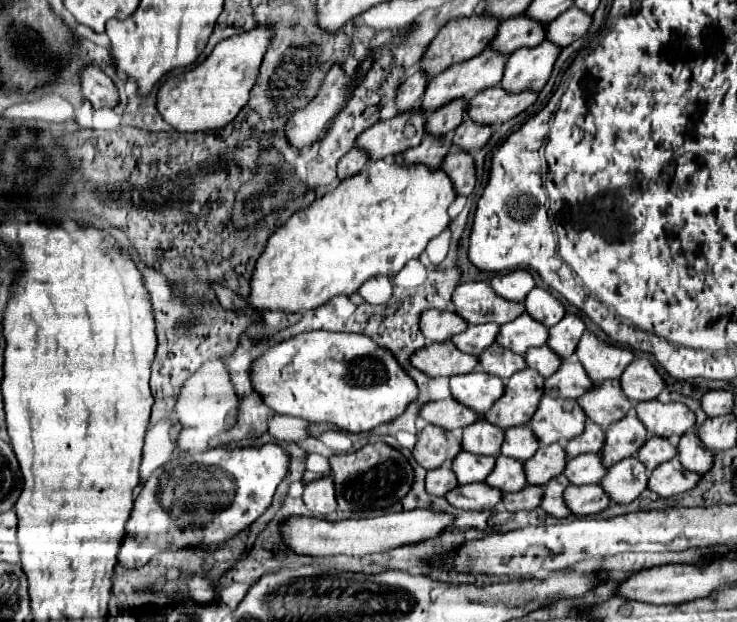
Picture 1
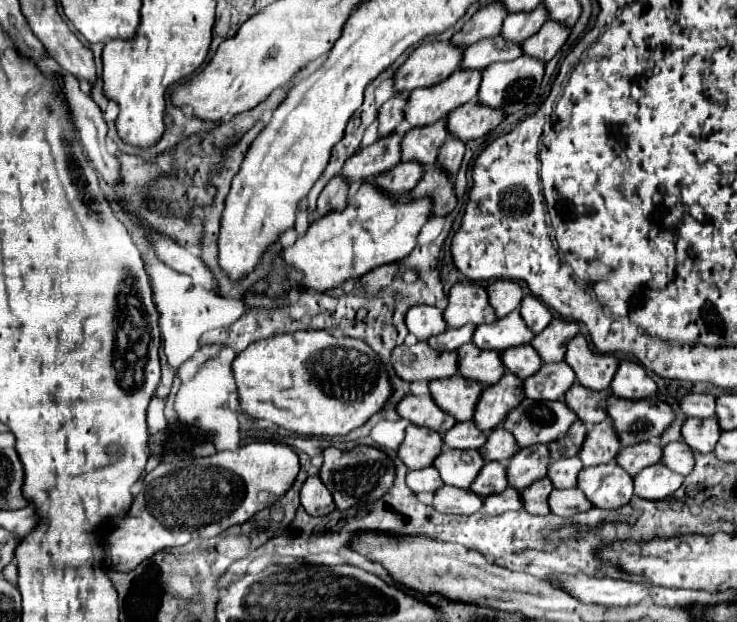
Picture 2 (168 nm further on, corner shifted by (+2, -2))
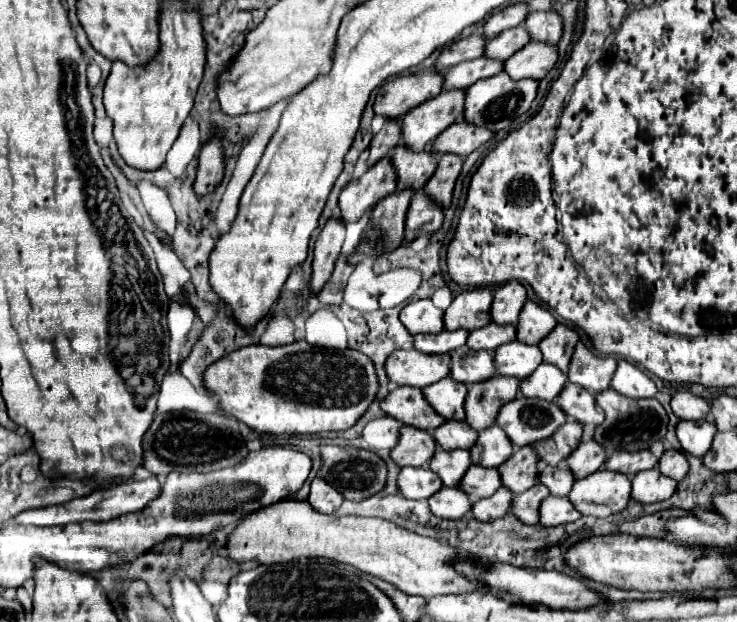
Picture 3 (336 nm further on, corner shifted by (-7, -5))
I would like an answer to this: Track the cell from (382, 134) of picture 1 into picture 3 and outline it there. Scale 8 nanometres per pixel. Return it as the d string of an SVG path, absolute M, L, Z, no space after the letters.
M384 158L366 174L344 186L338 200L340 220L344 224L358 222L370 208L374 208L374 204L392 192L396 192L396 172L390 158Z

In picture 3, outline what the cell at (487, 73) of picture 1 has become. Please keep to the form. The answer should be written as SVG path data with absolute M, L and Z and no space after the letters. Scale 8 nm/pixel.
M442 90L436 98L412 108L402 118L402 142L412 152L422 152L428 148L428 144L448 128L448 124L454 124L454 120L464 112L464 90Z

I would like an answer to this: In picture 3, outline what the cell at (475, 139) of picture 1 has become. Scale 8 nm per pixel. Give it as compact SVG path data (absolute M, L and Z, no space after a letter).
M442 154L438 158L438 168L436 168L434 176L424 186L424 194L428 194L428 198L432 198L442 208L446 208L450 204L450 200L452 200L454 182L456 182L456 178L458 178L458 174L462 170L462 162L464 160L460 156Z

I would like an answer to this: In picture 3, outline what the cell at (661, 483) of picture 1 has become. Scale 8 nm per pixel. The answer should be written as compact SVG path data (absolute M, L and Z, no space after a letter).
M658 468L638 472L632 478L632 500L640 504L652 504L652 502L662 502L668 500L676 492L678 482L660 474Z

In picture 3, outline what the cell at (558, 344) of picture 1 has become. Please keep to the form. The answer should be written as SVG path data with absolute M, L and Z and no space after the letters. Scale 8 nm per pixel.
M556 324L556 328L538 344L538 348L542 352L544 362L554 364L566 374L576 342L578 342L576 330L568 328L566 324Z

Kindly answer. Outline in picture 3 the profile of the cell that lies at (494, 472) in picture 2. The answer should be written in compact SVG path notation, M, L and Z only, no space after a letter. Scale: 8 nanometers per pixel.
M470 466L468 474L458 484L458 490L468 494L472 502L482 500L492 496L500 488L500 474L496 468L480 468L480 466Z

